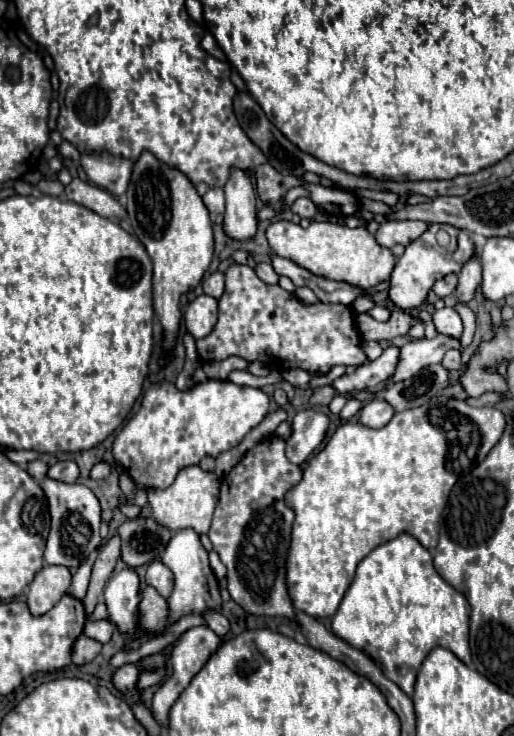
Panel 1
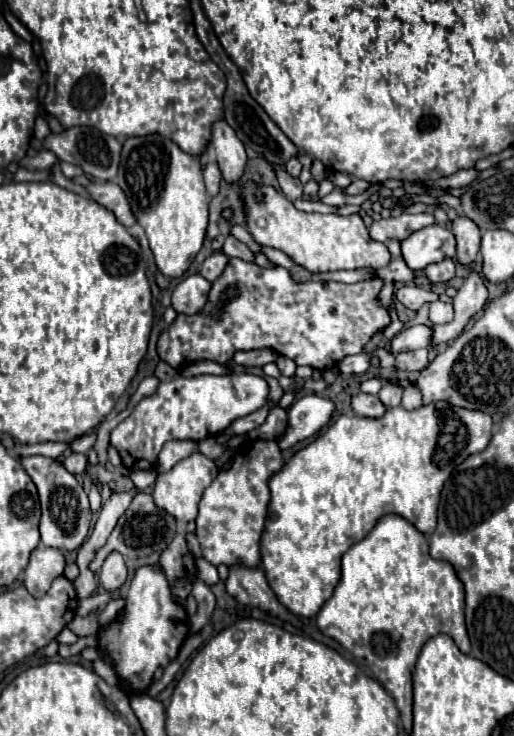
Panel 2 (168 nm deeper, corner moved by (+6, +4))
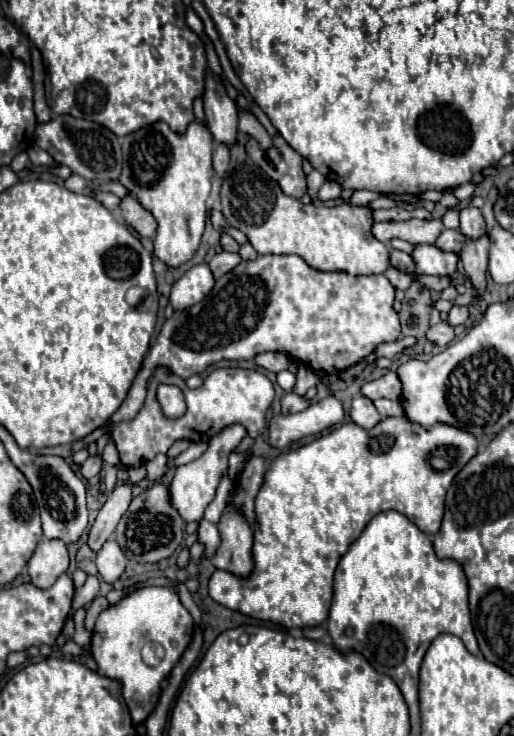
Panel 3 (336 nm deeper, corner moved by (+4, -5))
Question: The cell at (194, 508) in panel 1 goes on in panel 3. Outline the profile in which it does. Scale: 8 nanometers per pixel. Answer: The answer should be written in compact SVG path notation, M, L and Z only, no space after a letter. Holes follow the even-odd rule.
M229 425L209 441L209 449L199 459L175 469L173 481L169 485L169 503L179 511L179 515L183 517L185 523L199 521L203 517L205 507L215 499L219 479L221 479L223 471L227 469L229 453L241 443L241 439L245 435L247 435L247 429L243 425Z

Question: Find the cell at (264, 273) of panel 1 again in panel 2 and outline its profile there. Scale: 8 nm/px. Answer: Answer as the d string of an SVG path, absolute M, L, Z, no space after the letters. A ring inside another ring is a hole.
M227 236L227 238L225 238L223 252L225 252L227 256L237 256L237 258L241 258L241 260L253 262L253 252L251 252L243 242L239 242L235 236Z

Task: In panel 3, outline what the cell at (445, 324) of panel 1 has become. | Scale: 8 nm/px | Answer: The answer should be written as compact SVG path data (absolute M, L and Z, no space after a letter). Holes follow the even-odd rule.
M453 305L451 311L447 313L445 321L447 321L451 327L457 327L457 325L465 323L467 317L469 317L469 309L467 309L467 307L457 307L457 305Z

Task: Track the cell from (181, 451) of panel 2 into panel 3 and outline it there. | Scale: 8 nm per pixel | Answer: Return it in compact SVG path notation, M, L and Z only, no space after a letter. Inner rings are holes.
M159 453L153 461L149 461L147 465L147 479L149 481L161 481L161 477L169 471L169 457L167 455L163 455L163 453Z

